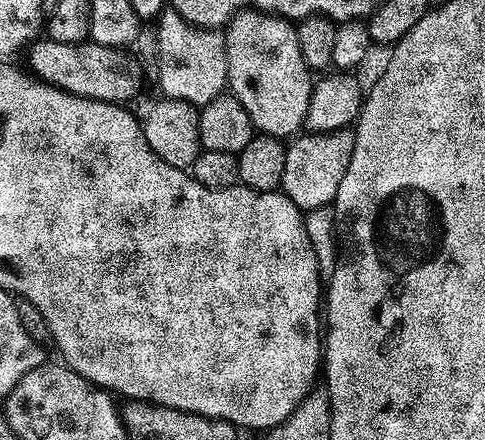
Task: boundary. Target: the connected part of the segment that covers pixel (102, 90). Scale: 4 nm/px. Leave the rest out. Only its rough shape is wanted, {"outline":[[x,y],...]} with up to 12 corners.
{"outline":[[30,44],[30,70],[81,97],[130,104],[145,86],[130,50]]}

